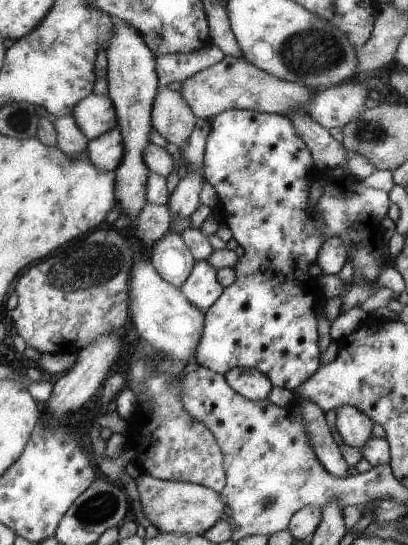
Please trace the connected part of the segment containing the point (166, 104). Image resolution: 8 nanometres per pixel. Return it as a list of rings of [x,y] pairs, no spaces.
[[[166,87],[157,90],[151,107],[150,125],[166,144],[174,144],[178,150],[182,150],[197,121],[178,92]]]

